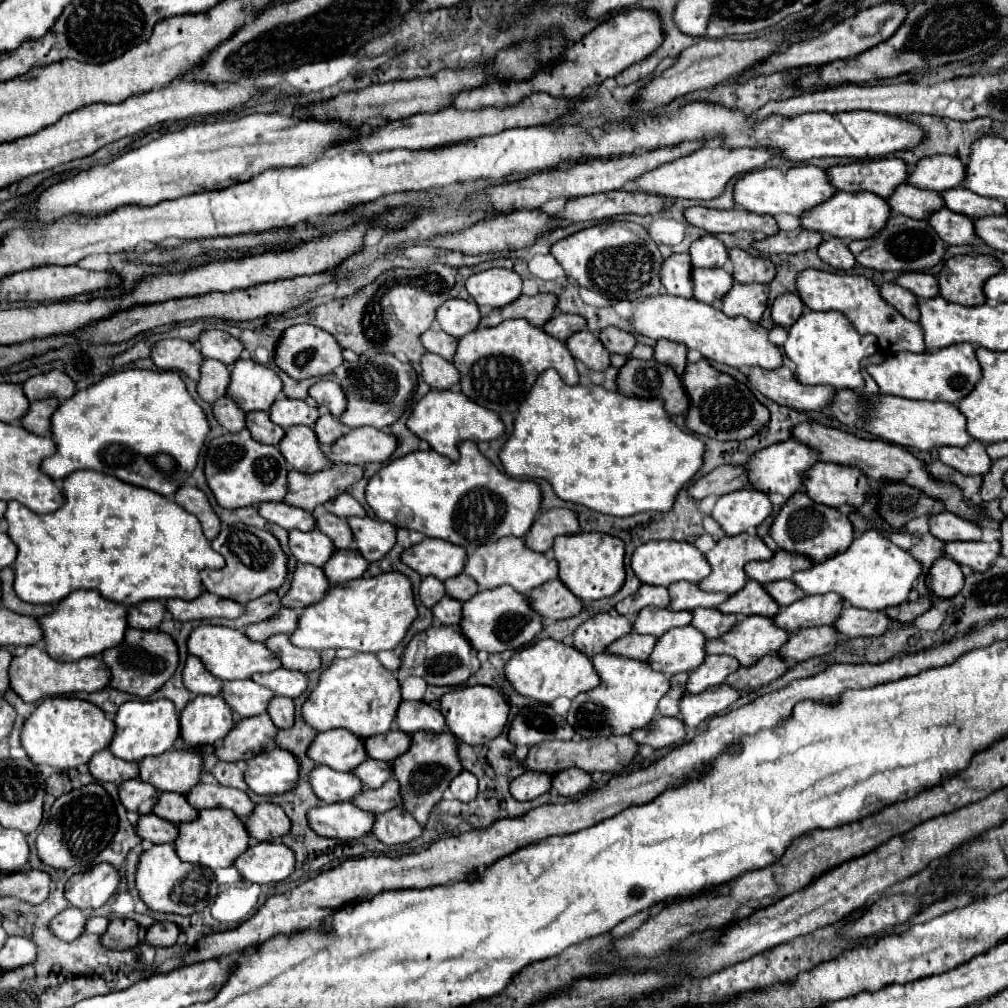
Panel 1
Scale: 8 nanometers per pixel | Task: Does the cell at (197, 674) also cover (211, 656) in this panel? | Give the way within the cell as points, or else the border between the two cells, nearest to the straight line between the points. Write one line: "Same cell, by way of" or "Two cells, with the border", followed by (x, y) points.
Two cells, with the border (189, 655), (197, 656), (197, 659), (200, 659), (201, 663), (204, 663), (204, 666), (217, 679), (224, 681)

